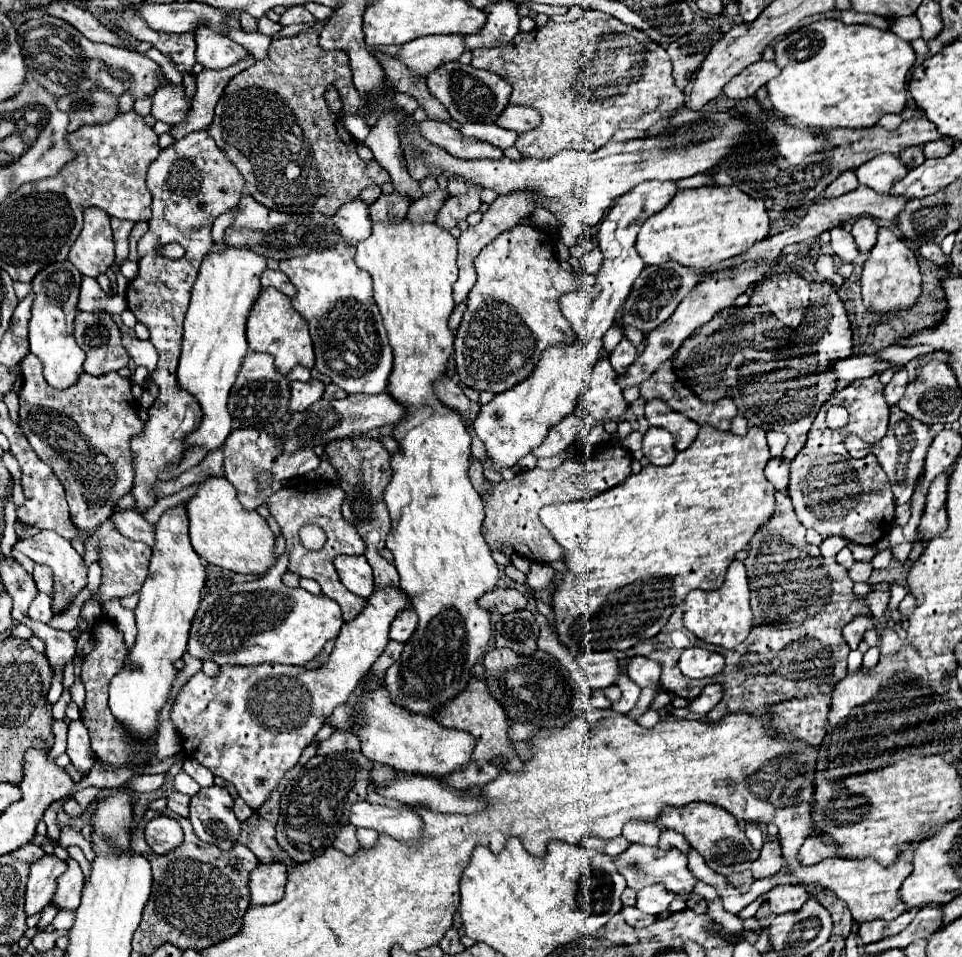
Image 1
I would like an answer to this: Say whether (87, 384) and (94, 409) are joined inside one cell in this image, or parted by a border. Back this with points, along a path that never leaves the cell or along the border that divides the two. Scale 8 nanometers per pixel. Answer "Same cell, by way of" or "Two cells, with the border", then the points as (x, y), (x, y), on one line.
Same cell, by way of (94, 405)

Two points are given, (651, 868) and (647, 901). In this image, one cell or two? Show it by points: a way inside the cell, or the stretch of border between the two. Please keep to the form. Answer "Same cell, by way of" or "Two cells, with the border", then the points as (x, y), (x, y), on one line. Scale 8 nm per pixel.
Two cells, with the border (637, 892), (641, 891), (644, 887), (647, 887), (648, 885), (660, 884), (661, 886), (664, 886), (666, 888), (666, 891), (671, 891), (675, 896)

